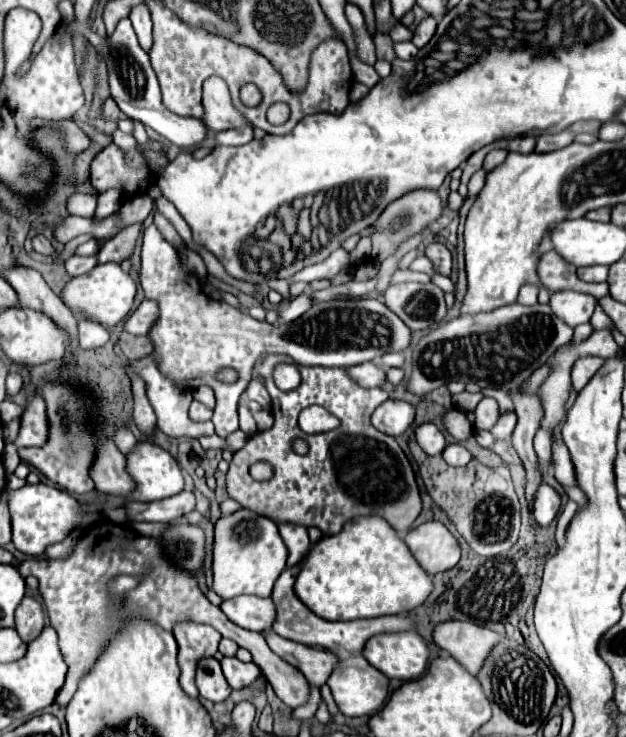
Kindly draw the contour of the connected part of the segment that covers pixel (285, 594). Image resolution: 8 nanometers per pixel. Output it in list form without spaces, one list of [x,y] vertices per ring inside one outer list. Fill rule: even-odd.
[[[301,562],[292,568],[286,568],[280,578],[274,584],[274,592],[272,592],[272,600],[276,604],[276,622],[272,626],[272,630],[288,640],[298,640],[300,644],[306,646],[320,646],[326,650],[332,650],[336,654],[360,654],[364,650],[364,644],[382,632],[406,632],[406,630],[416,630],[416,622],[410,620],[408,616],[400,614],[400,616],[380,616],[380,618],[370,618],[370,620],[350,620],[350,622],[328,622],[320,616],[316,616],[314,612],[310,612],[294,594],[294,582],[298,576],[298,570],[301,570]]]

